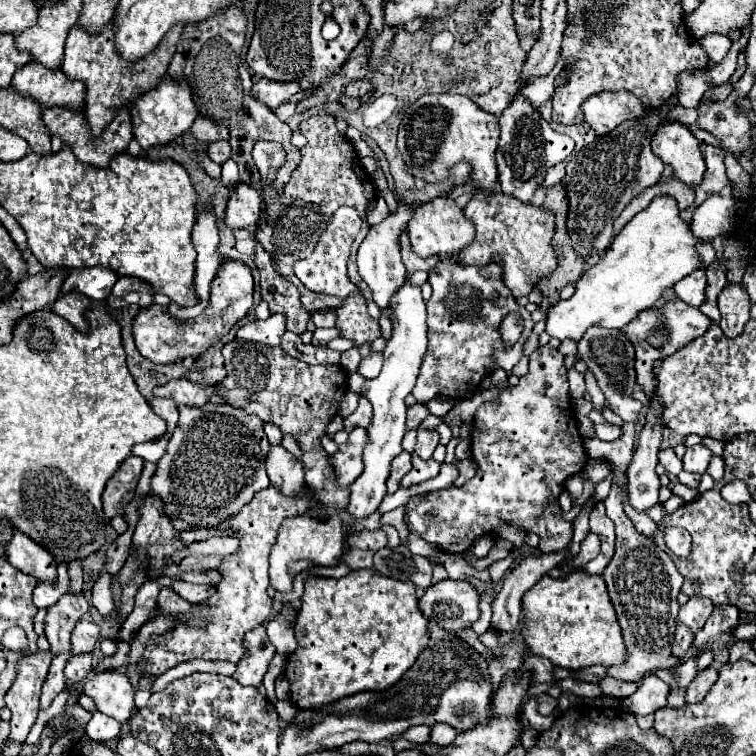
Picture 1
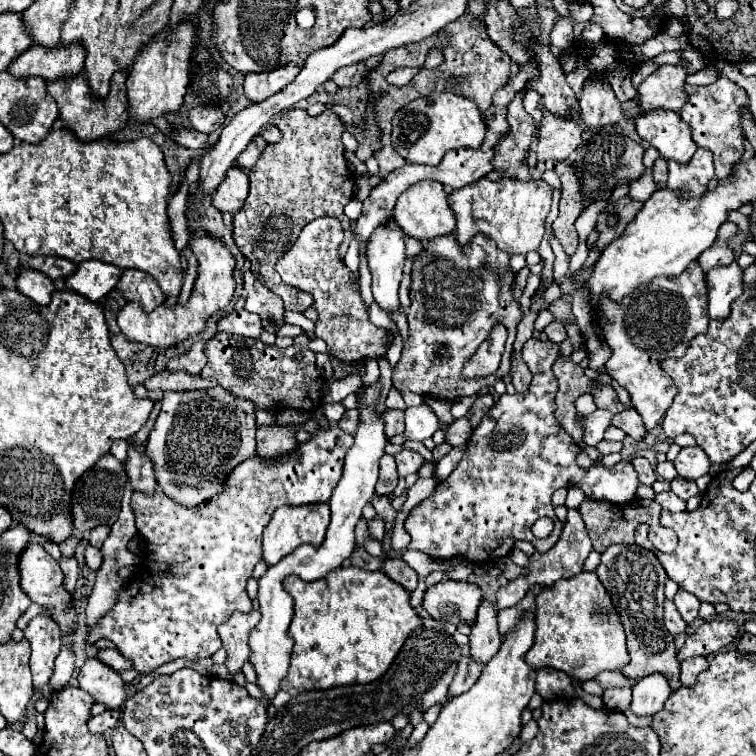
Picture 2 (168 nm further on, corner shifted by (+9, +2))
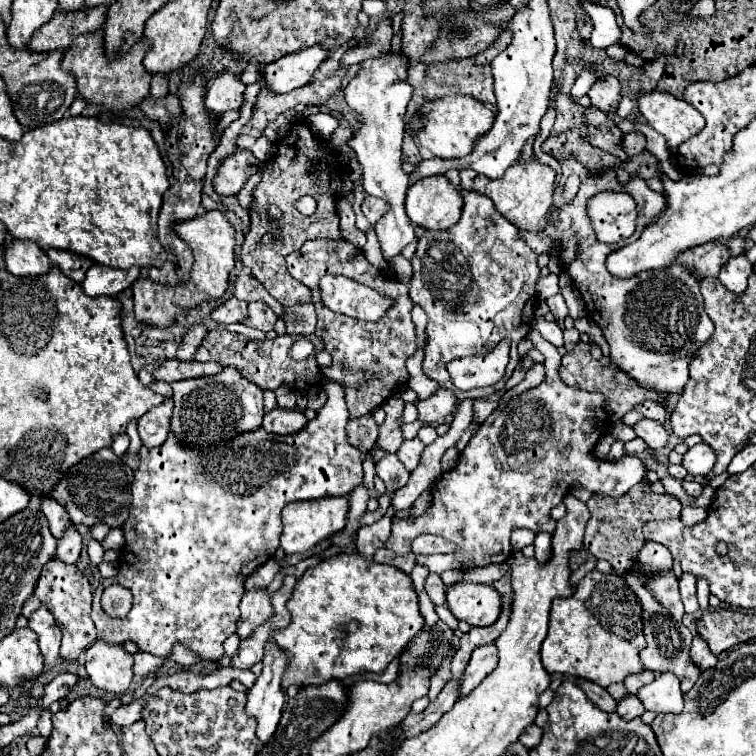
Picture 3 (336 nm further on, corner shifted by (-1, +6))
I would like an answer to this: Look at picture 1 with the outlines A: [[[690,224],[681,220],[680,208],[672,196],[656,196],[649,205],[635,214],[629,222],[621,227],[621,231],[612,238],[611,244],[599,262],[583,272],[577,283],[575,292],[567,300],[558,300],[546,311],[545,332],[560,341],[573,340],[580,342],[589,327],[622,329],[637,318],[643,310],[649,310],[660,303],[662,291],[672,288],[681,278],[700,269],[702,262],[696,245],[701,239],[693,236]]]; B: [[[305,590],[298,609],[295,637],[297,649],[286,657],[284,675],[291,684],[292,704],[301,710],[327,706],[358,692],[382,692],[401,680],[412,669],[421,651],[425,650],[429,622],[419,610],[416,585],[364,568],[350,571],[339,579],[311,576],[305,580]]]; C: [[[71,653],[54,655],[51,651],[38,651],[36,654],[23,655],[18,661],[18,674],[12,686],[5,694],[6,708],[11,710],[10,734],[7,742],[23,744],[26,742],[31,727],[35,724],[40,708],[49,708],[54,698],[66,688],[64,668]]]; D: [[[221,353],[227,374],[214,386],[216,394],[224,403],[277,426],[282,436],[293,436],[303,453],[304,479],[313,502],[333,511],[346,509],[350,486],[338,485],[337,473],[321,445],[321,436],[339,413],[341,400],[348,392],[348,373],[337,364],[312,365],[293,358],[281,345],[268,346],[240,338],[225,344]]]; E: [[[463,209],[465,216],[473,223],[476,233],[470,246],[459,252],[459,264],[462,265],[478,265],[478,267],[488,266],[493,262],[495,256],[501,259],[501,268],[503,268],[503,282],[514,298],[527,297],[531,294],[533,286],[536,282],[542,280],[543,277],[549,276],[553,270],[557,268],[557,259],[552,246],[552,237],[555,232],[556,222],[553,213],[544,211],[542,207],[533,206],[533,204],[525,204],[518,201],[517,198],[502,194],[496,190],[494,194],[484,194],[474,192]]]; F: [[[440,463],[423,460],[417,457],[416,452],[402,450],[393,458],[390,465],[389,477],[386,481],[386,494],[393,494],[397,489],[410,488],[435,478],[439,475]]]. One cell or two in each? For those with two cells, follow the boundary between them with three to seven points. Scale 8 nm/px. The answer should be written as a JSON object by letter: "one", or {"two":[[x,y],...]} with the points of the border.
{"A":"one","B":"one","C":{"two":[[53,654],[49,663],[48,673],[41,687],[39,696],[40,707]]},"D":"one","E":"one","F":{"two":[[412,453],[411,466],[402,476],[399,482],[400,486]]}}

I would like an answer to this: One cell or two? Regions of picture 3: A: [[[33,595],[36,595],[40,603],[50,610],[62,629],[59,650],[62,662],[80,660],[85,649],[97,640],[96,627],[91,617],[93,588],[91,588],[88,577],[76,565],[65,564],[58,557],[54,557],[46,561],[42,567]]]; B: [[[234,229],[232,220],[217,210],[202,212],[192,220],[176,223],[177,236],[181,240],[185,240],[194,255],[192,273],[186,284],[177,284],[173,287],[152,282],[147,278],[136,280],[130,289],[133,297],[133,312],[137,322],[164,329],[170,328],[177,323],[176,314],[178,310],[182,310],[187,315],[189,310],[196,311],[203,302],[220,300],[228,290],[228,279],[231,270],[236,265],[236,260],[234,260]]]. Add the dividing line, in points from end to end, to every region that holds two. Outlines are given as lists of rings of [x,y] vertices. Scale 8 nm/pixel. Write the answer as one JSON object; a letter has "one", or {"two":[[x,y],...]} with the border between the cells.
{"A":"one","B":"one"}

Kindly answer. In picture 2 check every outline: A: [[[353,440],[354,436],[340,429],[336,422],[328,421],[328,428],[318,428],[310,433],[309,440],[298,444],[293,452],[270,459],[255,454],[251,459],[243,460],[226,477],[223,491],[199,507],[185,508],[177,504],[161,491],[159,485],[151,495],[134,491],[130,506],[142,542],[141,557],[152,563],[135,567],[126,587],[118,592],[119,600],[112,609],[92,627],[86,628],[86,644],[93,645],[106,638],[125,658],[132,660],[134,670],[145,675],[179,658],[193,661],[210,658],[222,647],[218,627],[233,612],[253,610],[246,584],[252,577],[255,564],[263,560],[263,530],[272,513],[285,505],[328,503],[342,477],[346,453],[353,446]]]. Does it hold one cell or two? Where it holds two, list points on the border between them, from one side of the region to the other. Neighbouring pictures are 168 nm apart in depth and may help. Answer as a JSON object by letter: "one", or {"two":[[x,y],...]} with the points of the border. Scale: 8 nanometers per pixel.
{"A":"one"}

